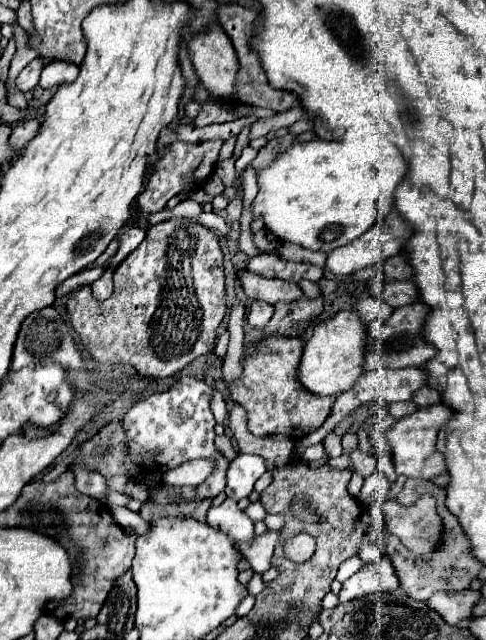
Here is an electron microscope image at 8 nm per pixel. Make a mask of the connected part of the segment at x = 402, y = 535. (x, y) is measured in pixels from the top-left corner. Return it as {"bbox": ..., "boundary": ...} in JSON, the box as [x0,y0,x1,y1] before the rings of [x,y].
{"bbox":[382,495,442,553],"boundary":[[[422,495],[412,507],[402,507],[396,501],[382,505],[384,523],[400,543],[414,553],[428,553],[440,543],[442,523],[436,513],[436,501],[432,495]]]}

